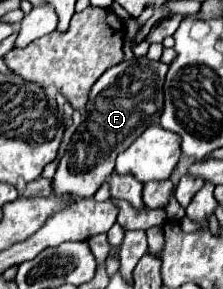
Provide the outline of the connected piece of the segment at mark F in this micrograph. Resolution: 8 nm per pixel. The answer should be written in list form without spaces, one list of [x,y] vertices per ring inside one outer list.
[[[137,57],[109,67],[95,81],[85,107],[85,119],[71,137],[71,143],[67,145],[53,177],[53,191],[57,195],[71,193],[79,199],[91,197],[113,173],[115,157],[127,149],[147,127],[159,125],[159,117],[163,113],[165,73],[167,65],[163,61]]]

